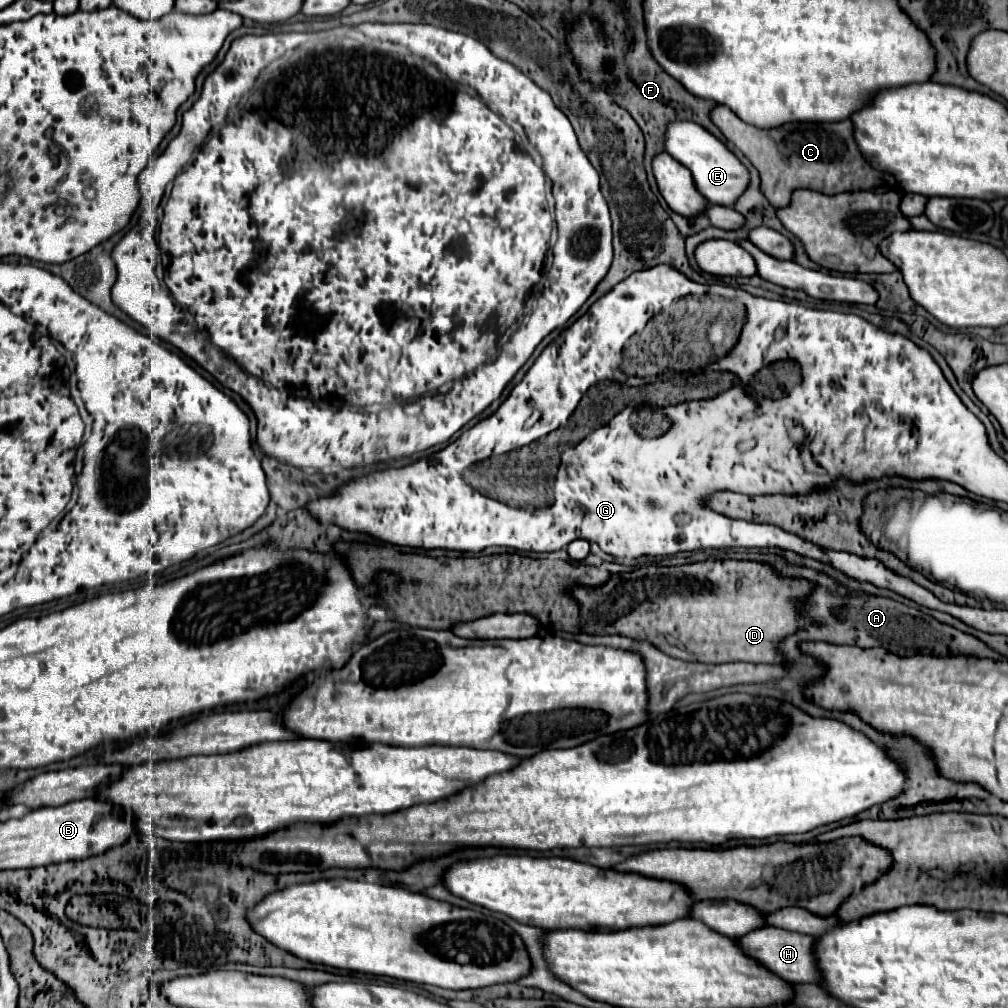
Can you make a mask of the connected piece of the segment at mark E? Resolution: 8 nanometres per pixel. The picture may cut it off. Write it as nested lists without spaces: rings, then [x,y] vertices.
[[[688,120],[670,122],[666,126],[664,144],[666,144],[666,152],[692,172],[692,178],[694,178],[694,184],[696,184],[698,192],[710,204],[732,206],[736,202],[736,198],[746,190],[748,170],[742,166],[742,162],[716,136],[712,136],[700,124],[688,122]]]

